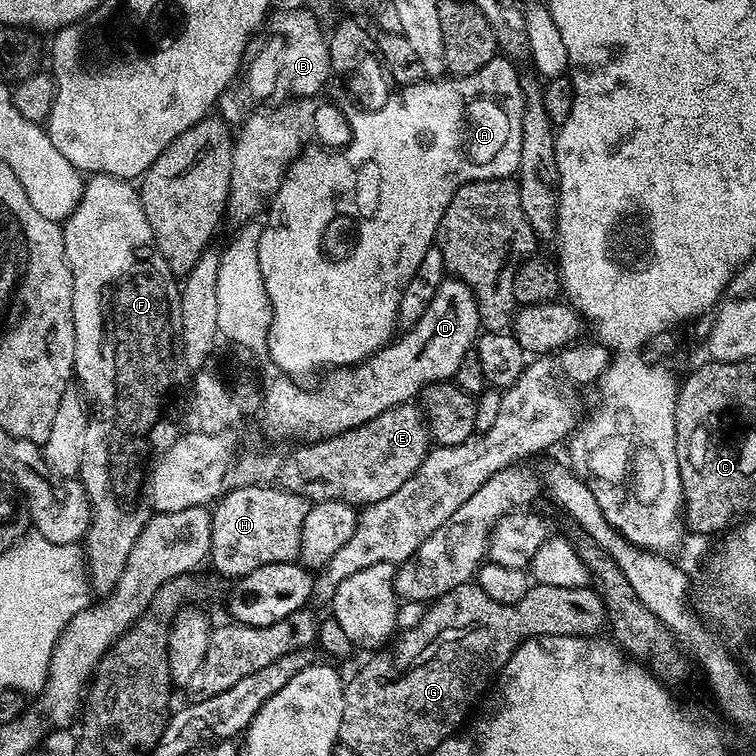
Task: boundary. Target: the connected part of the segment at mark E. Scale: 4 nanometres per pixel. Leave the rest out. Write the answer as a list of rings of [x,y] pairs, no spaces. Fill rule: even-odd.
[[[416,402],[395,405],[372,421],[338,436],[305,443],[305,448],[287,455],[279,483],[309,502],[344,500],[353,506],[369,506],[390,497],[427,458],[430,451],[428,421]],[[368,456],[368,464],[356,460]]]

